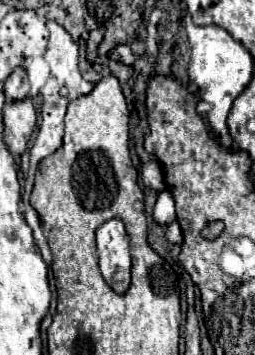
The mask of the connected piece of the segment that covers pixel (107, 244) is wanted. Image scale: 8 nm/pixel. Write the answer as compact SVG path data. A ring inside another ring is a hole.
M113 218L97 230L97 252L105 282L115 292L123 294L131 282L131 254L129 236L121 220Z

